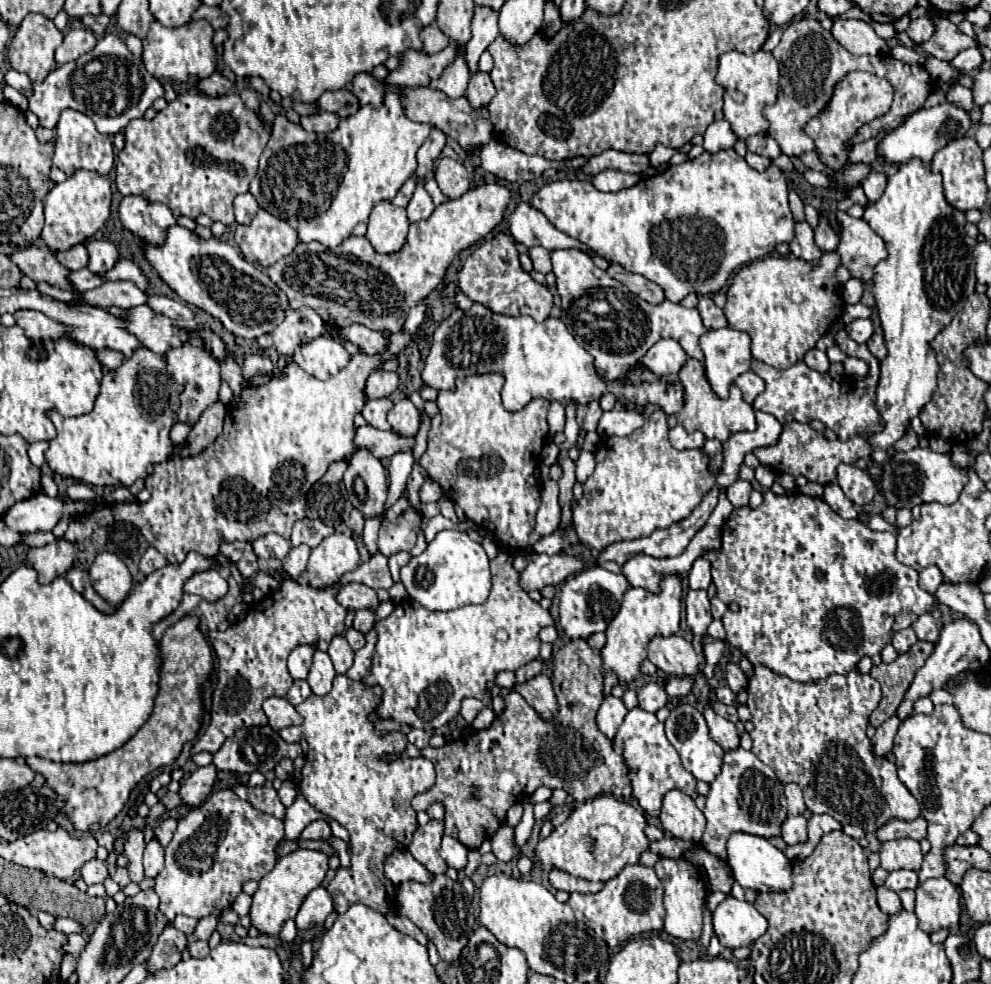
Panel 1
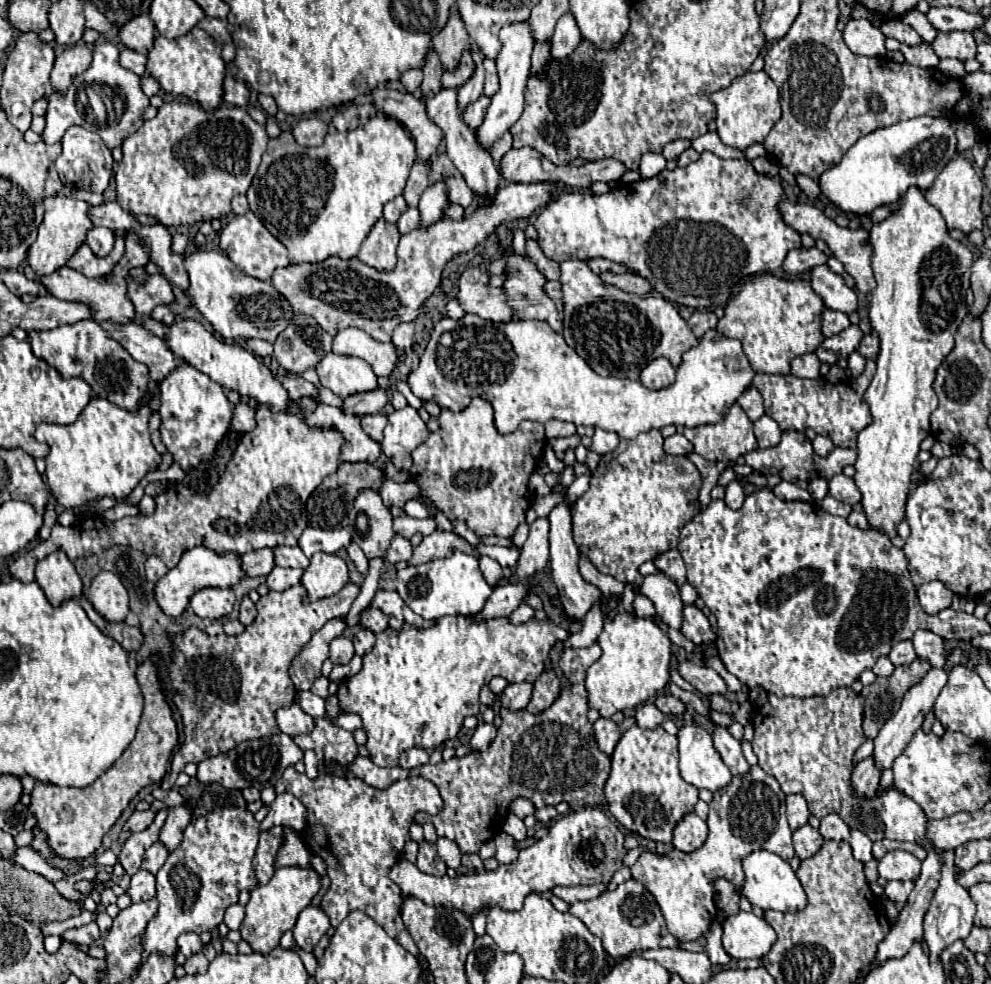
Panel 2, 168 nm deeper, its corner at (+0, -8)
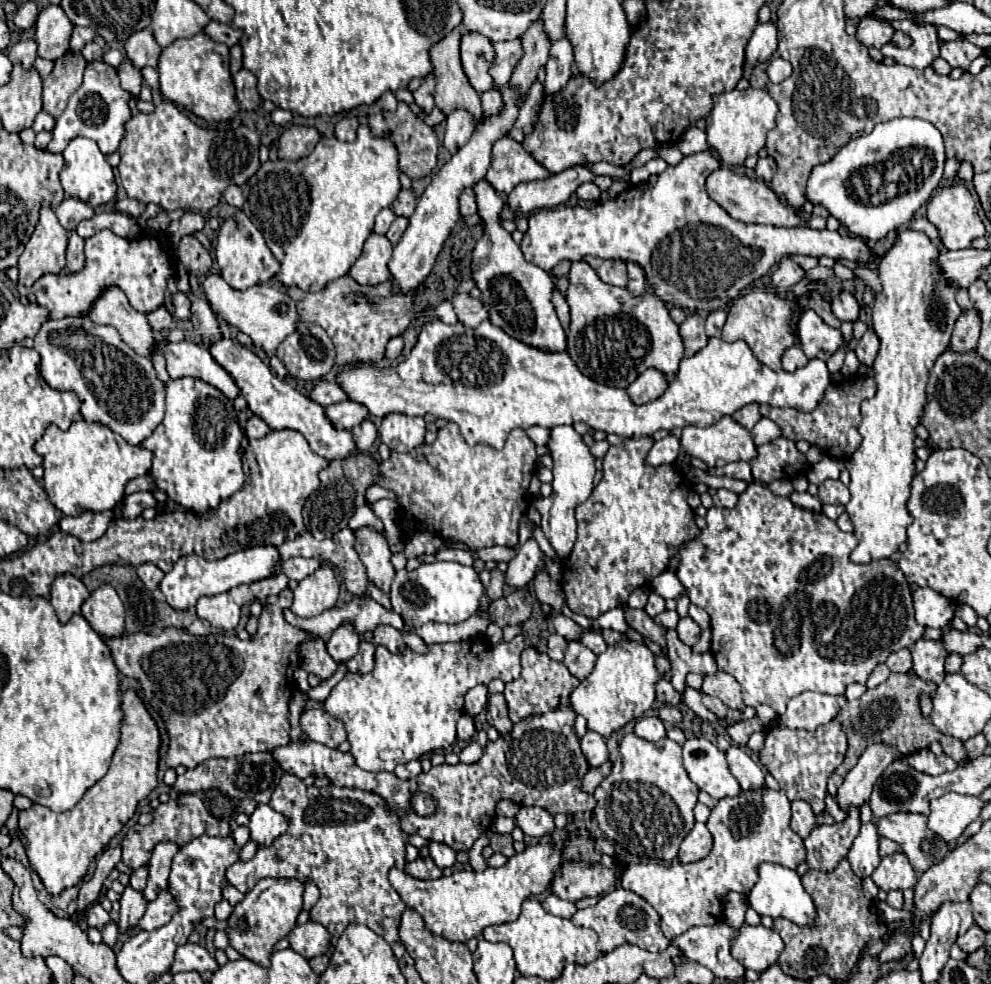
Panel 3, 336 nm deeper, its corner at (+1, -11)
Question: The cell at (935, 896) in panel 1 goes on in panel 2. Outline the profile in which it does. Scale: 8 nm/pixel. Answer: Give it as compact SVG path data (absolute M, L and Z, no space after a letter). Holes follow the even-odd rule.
M945 857L939 887L933 895L931 907L929 907L929 911L925 915L925 921L923 921L925 943L929 947L929 959L937 961L943 949L947 949L957 939L965 939L969 935L971 927L973 927L973 917L975 917L975 903L971 901L969 891L965 887L961 887L953 877L953 857Z

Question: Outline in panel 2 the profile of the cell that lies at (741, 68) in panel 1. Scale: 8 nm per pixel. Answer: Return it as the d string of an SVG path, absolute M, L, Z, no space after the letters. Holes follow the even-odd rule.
M747 71L743 77L737 77L729 87L717 91L711 95L711 101L717 107L717 133L721 141L729 147L745 151L753 143L763 143L765 137L769 135L771 127L779 121L781 117L781 107L779 107L779 91L771 77L767 77L765 71L753 73Z

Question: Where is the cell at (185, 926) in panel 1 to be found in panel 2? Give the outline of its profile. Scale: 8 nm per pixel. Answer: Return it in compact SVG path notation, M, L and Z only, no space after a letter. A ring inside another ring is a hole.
M183 933L177 943L179 943L179 951L181 951L187 959L203 949L203 943L201 943L201 939L199 939L197 933Z

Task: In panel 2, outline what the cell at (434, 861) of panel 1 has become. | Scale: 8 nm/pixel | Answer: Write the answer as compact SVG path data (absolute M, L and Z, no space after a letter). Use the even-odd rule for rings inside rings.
M427 841L419 843L419 855L417 855L415 865L419 867L419 871L429 873L429 875L443 877L447 873L447 865L437 855L437 847L433 843L427 843Z

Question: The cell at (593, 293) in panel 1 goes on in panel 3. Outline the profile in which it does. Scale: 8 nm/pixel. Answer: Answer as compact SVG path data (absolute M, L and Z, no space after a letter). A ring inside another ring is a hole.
M572 262L566 302L572 312L568 352L584 376L614 388L628 388L646 368L658 368L666 376L678 372L684 342L678 324L656 294L634 296L626 288L604 284L586 262Z

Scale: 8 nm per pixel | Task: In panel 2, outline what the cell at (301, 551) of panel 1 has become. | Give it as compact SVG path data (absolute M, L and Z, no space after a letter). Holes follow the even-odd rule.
M273 567L273 571L267 575L265 585L271 591L285 591L301 581L303 569L283 569L283 567Z

